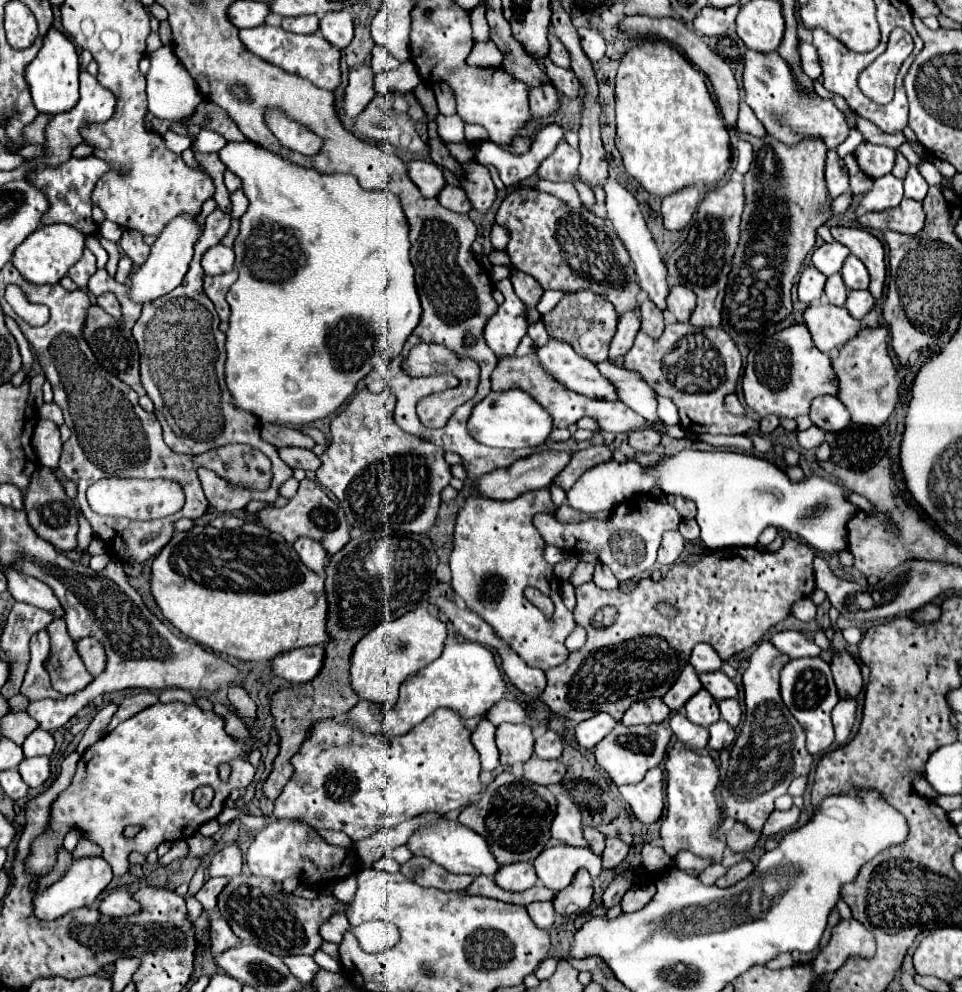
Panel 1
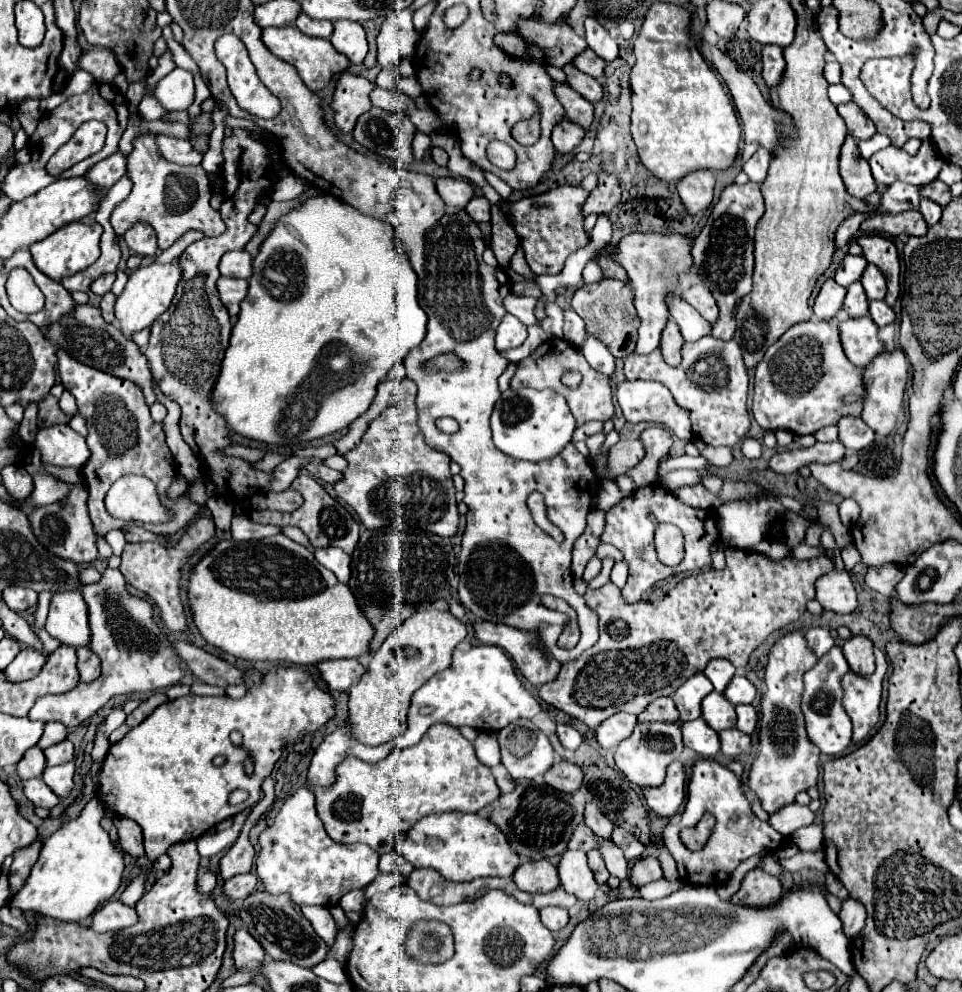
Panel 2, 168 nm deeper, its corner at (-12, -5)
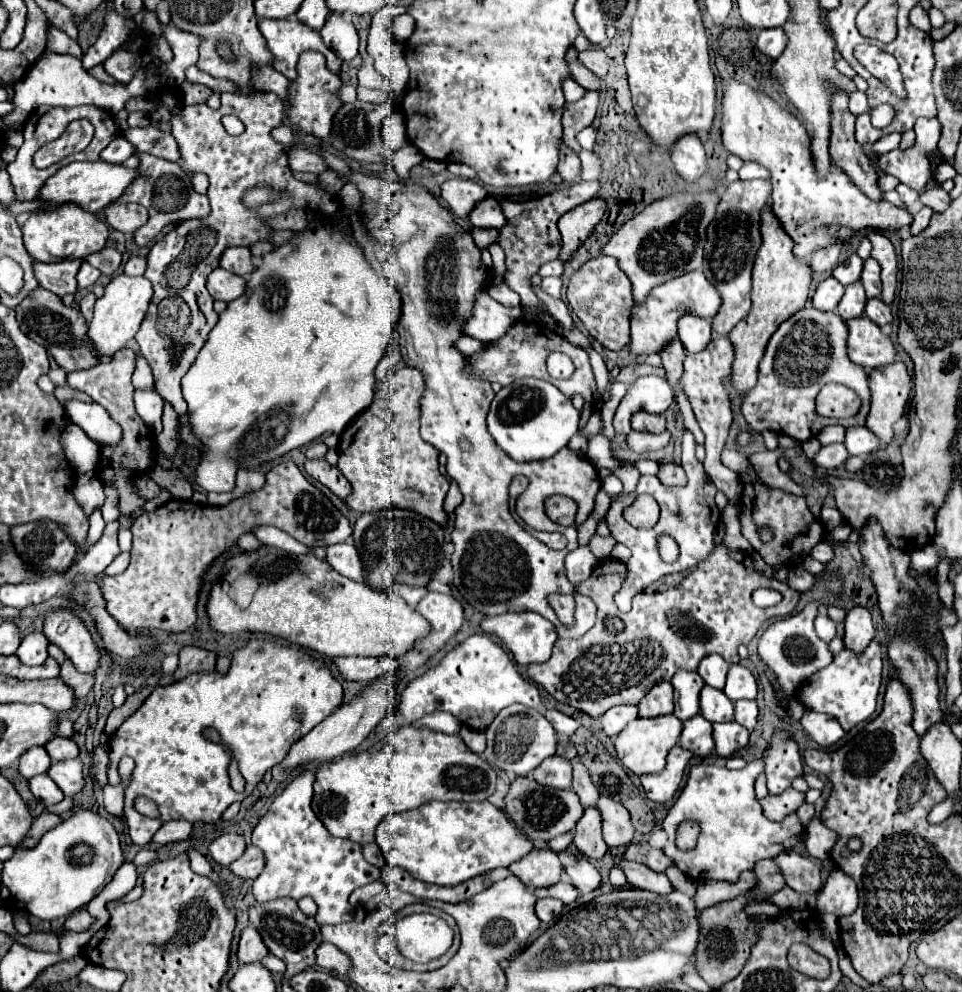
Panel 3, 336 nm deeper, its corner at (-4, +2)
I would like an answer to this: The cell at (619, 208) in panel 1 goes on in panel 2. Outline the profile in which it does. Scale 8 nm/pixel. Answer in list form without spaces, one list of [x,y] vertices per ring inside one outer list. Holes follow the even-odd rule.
[[[679,293],[669,295],[669,315],[679,325],[685,341],[697,341],[703,335],[709,335],[711,323],[707,323],[687,301],[681,299]]]

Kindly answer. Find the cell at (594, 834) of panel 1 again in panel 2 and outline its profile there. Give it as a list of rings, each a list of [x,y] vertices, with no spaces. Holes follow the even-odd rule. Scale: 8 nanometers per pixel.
[[[593,803],[585,805],[585,823],[603,839],[609,839],[613,833],[613,823]]]

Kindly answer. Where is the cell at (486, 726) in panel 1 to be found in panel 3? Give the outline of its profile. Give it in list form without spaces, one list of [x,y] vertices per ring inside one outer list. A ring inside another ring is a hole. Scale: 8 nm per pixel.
[[[463,726],[459,734],[461,734],[463,742],[465,742],[473,752],[483,752],[483,750],[485,750],[485,734],[483,734],[483,732],[477,732],[477,730],[471,730],[471,728]]]

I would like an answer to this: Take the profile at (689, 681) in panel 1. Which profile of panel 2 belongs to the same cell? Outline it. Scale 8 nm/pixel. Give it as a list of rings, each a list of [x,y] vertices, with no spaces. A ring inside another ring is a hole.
[[[697,673],[689,681],[685,681],[685,685],[681,685],[681,689],[677,689],[677,693],[673,695],[673,701],[681,713],[681,721],[691,721],[701,717],[701,701],[711,691],[713,685],[703,673]]]

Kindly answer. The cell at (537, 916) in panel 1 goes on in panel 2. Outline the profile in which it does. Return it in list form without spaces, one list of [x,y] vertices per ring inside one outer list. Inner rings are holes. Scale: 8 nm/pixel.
[[[543,907],[541,909],[541,921],[547,929],[559,931],[569,923],[569,911],[563,907]]]

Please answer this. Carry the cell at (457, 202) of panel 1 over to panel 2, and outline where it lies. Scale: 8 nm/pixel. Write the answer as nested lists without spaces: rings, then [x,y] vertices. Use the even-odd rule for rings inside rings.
[[[473,197],[473,201],[469,201],[469,205],[465,207],[465,211],[469,213],[469,217],[475,221],[475,223],[483,223],[483,221],[489,221],[489,201],[485,197]]]

